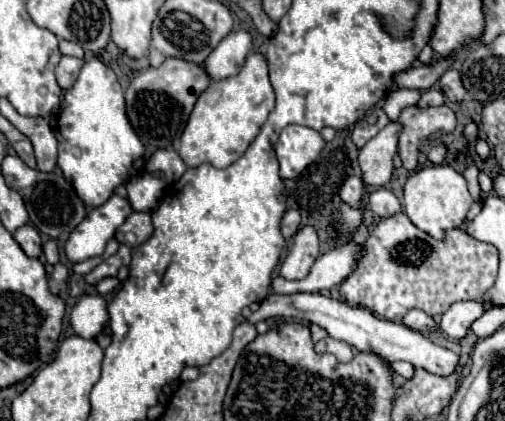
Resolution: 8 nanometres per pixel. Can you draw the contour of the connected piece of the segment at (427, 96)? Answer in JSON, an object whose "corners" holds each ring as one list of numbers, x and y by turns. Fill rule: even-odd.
{"corners":[[428,89,422,93,422,99,418,101,420,107,434,107,434,105,444,105,446,103,446,97,442,91,436,91,436,89]]}

